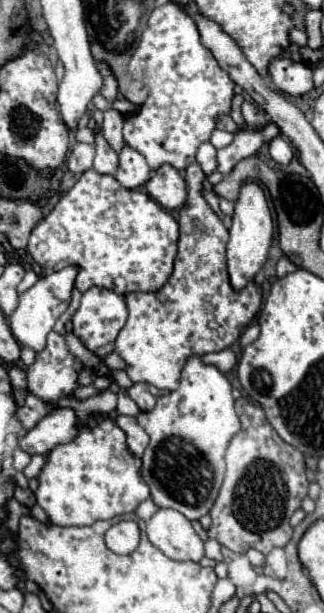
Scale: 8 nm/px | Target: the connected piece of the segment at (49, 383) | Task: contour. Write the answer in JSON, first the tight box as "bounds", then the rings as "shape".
{"bounds":[26,332,78,402],"shape":[[[50,332],[46,348],[38,352],[36,362],[26,368],[28,390],[44,402],[56,402],[62,396],[70,396],[78,378],[72,364],[74,356],[68,352],[64,338]]]}

